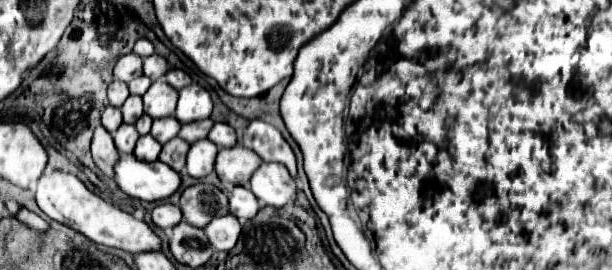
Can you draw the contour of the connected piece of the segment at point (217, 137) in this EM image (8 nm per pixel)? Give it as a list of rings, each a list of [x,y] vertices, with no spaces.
[[[214,124],[214,128],[210,130],[208,138],[218,146],[218,148],[232,148],[236,146],[236,132],[232,126],[228,124]]]

